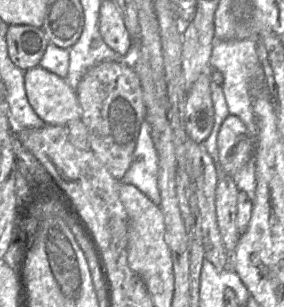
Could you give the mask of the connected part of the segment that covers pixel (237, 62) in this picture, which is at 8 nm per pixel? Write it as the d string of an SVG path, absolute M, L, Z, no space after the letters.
M214 39L208 65L217 69L222 75L223 81L220 86L227 112L237 116L244 123L249 133L255 137L257 128L254 122L252 98L267 91L268 88L254 40L225 41Z

